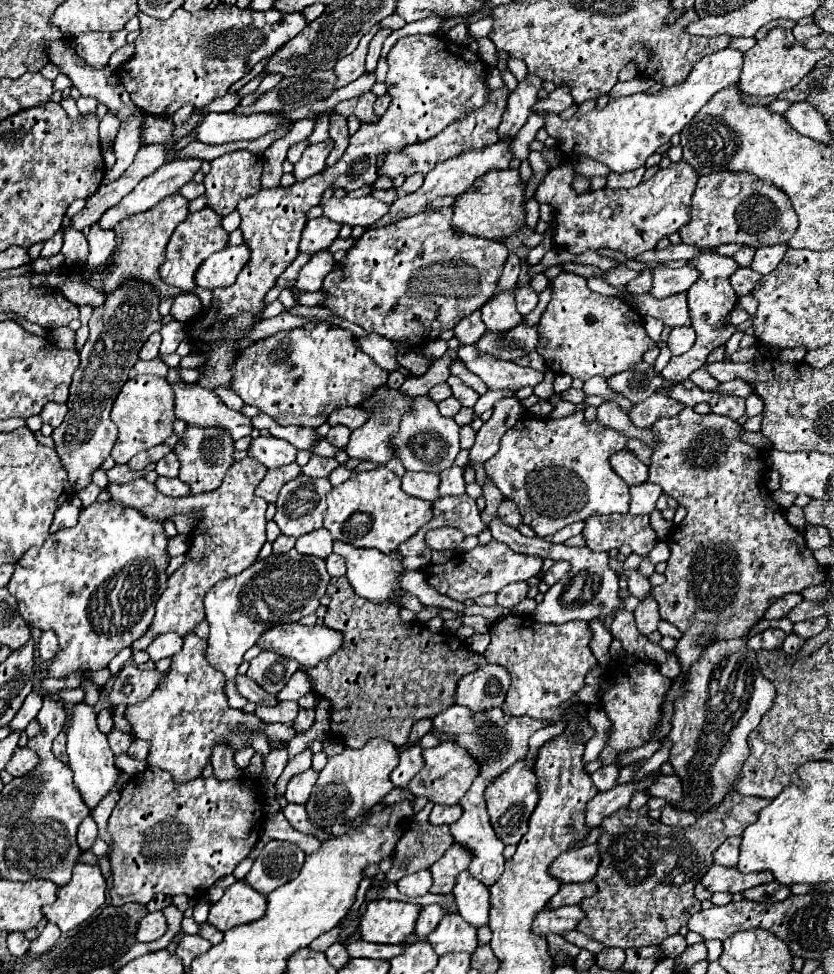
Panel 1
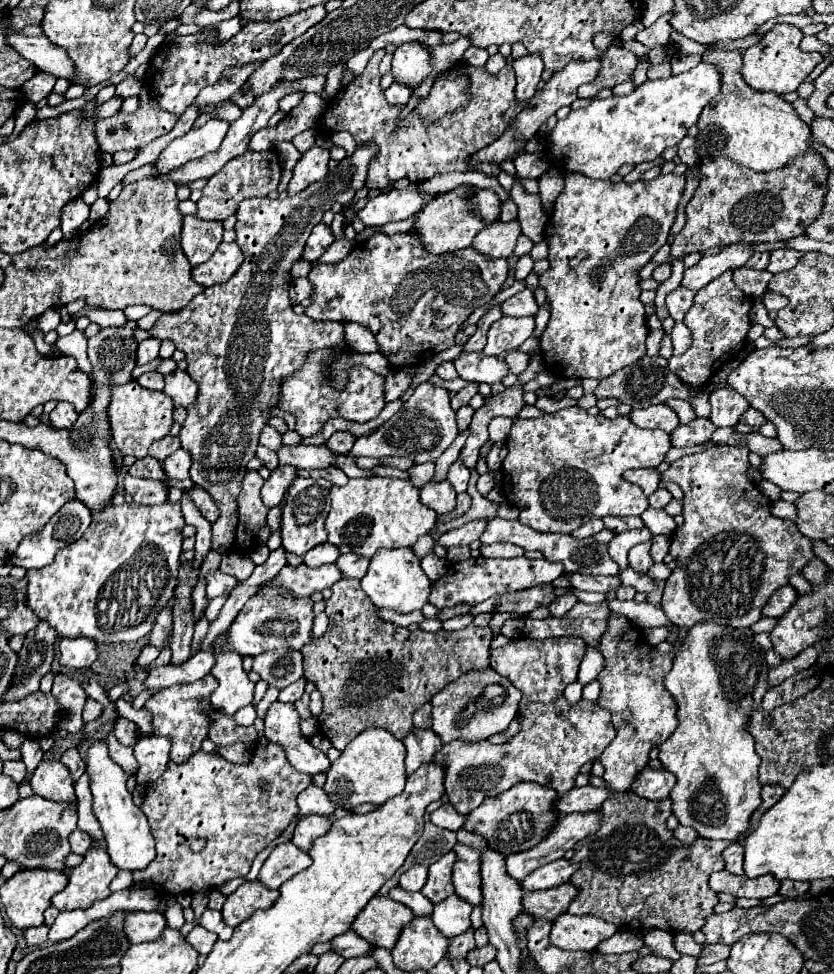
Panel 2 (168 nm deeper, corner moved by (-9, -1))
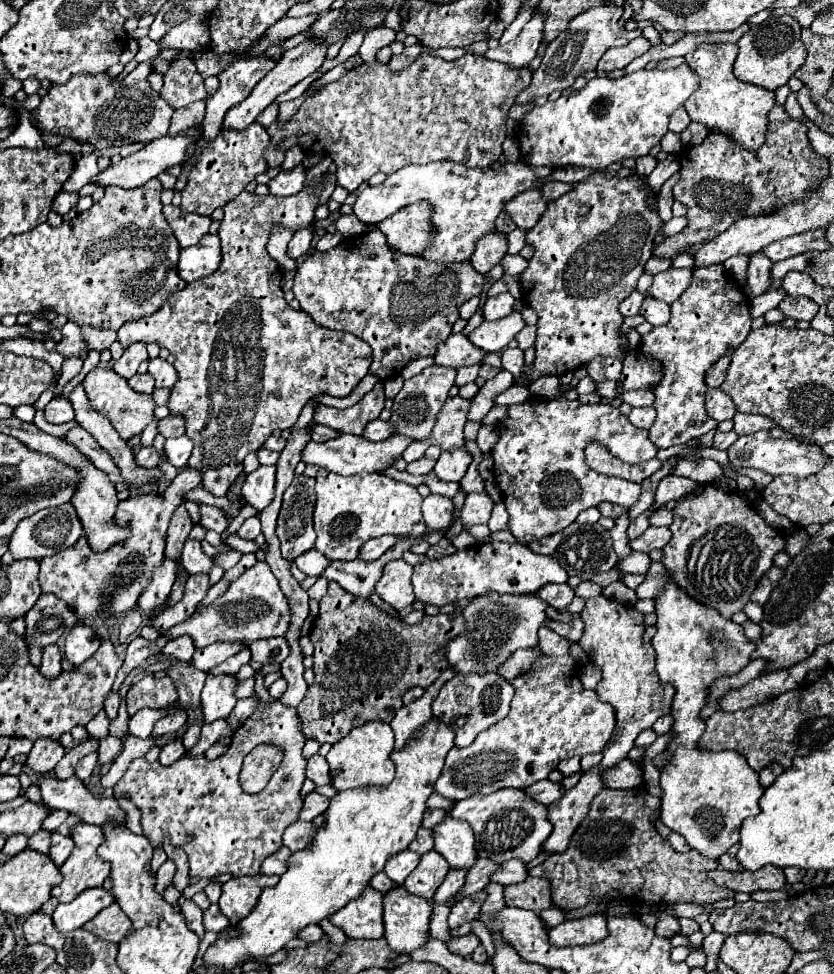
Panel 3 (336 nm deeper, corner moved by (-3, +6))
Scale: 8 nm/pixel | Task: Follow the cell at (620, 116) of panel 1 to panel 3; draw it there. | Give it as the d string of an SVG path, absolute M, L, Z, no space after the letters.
M682 63L676 69L660 71L660 69L640 69L632 75L624 75L620 79L608 77L594 77L580 89L578 95L560 95L556 101L548 101L542 107L534 107L520 123L520 151L522 161L530 165L544 165L544 167L590 167L590 169L604 169L610 163L622 161L624 157L642 157L648 155L650 149L660 143L660 139L668 133L670 117L676 109L684 107L688 97L700 87L700 81L692 69Z

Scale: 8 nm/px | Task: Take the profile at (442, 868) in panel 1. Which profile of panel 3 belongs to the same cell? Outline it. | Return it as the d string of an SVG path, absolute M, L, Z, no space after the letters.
M428 851L422 855L420 865L408 875L404 887L418 897L432 899L436 887L444 881L446 873L448 873L448 863L444 861L444 857L440 857L440 853L436 851Z

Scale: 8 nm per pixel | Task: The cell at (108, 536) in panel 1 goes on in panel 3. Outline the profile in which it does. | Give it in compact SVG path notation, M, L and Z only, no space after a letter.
M186 467L164 489L164 493L130 495L128 499L120 501L114 513L114 525L126 527L130 531L130 537L122 543L108 547L108 551L94 551L90 549L86 535L82 535L76 545L52 557L44 557L40 561L38 575L42 593L54 593L56 597L60 597L78 615L78 621L86 621L88 617L116 619L118 615L132 611L138 605L140 595L152 581L152 573L164 561L166 531L172 513L182 505L184 493L198 487L200 481L200 471Z

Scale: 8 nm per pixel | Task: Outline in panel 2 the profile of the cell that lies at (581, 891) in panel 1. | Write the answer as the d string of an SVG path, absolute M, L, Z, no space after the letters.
M562 884L556 888L548 888L542 892L524 892L522 896L522 912L534 918L556 920L556 916L568 910L570 900L578 896L578 890L572 884Z

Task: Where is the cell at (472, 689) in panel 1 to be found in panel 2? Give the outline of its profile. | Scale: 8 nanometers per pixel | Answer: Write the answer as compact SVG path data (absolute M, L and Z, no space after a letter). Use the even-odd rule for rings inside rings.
M492 668L470 670L470 672L462 674L456 682L442 688L438 694L434 694L434 698L430 702L432 710L446 712L446 714L432 712L432 730L442 738L444 744L448 744L452 740L464 740L470 744L488 740L490 736L500 734L510 726L510 722L518 714L520 698L522 698L522 692L514 684L510 684L510 680L506 680ZM488 686L496 686L494 698L486 694ZM442 720L450 720L450 722L442 722Z

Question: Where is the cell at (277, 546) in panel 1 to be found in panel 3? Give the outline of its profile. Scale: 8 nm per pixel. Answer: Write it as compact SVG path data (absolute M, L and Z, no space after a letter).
M176 637L172 639L164 649L162 653L168 653L180 661L190 661L192 655L194 655L194 645L192 645L192 639L190 637Z

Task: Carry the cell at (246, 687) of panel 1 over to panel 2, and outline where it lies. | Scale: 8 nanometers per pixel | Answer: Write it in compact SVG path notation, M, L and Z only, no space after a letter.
M276 700L264 716L264 736L286 748L290 764L296 770L306 774L326 774L330 770L330 760L302 736L298 720L300 716L292 704L282 704Z

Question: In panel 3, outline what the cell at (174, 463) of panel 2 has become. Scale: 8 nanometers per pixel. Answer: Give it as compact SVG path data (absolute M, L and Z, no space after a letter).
M186 435L168 439L168 441L164 443L164 451L166 451L168 461L170 461L176 469L184 469L186 463L188 463L188 457L190 457L190 453L192 453L192 441L190 441Z

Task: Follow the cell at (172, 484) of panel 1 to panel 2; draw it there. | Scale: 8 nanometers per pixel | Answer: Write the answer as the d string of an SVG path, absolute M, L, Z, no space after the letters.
M194 488L194 490L188 490L192 502L196 504L196 508L200 510L200 514L210 522L214 524L218 520L218 506L214 504L214 500L210 498L210 494L206 494L202 488Z

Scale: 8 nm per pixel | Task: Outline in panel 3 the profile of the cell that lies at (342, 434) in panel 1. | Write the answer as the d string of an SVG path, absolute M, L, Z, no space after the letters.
M314 425L314 429L312 429L312 441L328 441L338 435L340 433L336 433L334 429L328 429L326 425Z

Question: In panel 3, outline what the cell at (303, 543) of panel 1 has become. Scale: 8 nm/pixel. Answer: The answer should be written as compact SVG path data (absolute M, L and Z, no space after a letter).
M310 549L308 553L302 553L300 557L296 557L294 563L296 563L296 567L298 567L300 571L304 571L306 575L316 575L316 577L320 577L322 571L324 571L324 567L328 565L328 559L326 559L324 555L320 555L320 551Z

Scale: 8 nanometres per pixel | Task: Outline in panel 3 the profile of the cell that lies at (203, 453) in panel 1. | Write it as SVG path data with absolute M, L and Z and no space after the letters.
M328 173L306 185L298 195L288 197L258 197L256 193L242 191L224 207L224 219L218 231L222 243L220 267L212 275L192 281L182 291L174 293L154 315L128 321L128 325L118 329L118 341L124 347L136 341L158 341L160 347L166 347L176 357L174 367L180 381L172 389L168 409L170 415L184 417L186 435L194 443L188 467L200 469L202 487L216 497L224 497L228 493L230 485L242 473L242 461L248 453L260 449L274 429L290 429L296 423L310 397L322 393L334 397L350 395L372 363L372 349L368 349L366 341L360 341L344 331L324 329L304 311L296 311L284 301L280 287L282 271L278 271L278 263L266 250L274 227L298 231L314 221L314 211L326 177Z

